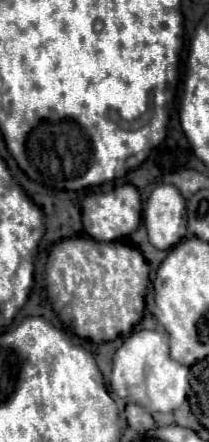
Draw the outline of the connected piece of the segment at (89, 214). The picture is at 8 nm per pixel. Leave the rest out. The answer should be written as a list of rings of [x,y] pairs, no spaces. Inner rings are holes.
[[[123,184],[115,186],[111,192],[101,192],[101,194],[91,194],[83,200],[83,228],[85,232],[95,238],[97,242],[111,242],[111,240],[121,240],[127,238],[131,232],[137,230],[141,222],[141,196],[139,190],[133,184]]]

